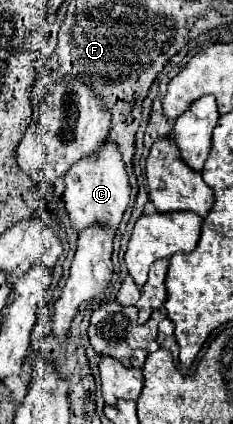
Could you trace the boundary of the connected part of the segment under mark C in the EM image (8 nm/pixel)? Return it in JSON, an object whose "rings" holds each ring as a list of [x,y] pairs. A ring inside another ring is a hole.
{"rings":[[[108,140],[96,154],[90,154],[90,158],[84,158],[82,162],[76,162],[64,176],[64,208],[70,220],[70,226],[76,234],[86,230],[88,226],[110,226],[110,230],[118,230],[124,210],[128,206],[130,198],[130,184],[126,176],[124,162],[120,158],[120,152],[116,146]]]}

